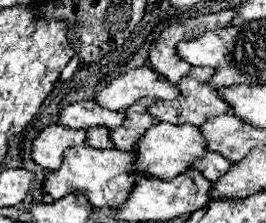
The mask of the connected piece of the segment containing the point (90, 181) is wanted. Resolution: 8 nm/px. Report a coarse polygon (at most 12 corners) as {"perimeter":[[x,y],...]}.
{"perimeter":[[71,147],[45,173],[53,201],[83,193],[93,207],[119,207],[141,179],[133,155]]}

